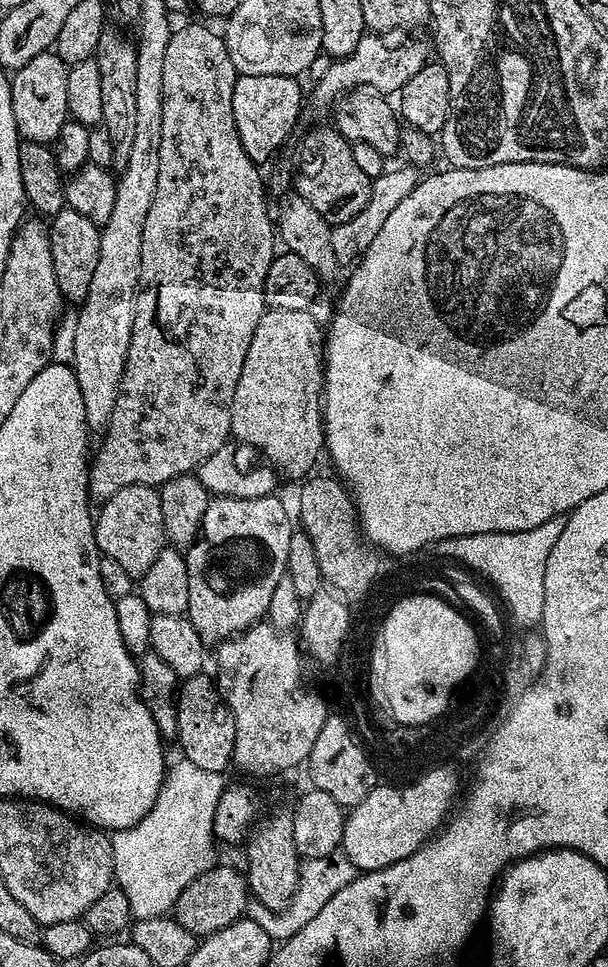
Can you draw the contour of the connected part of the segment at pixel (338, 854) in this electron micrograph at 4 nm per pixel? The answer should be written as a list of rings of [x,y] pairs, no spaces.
[[[340,850],[326,854],[326,858],[304,860],[300,865],[298,886],[294,890],[292,900],[284,909],[280,912],[271,912],[266,906],[252,902],[246,909],[247,919],[258,922],[258,926],[266,930],[273,942],[289,940],[291,936],[298,934],[298,930],[302,930],[302,926],[306,926],[306,922],[318,918],[318,910],[322,910],[322,906],[326,906],[326,902],[330,902],[330,898],[334,898],[334,894],[338,894],[342,886],[354,882],[357,874],[358,870],[350,862],[350,858],[346,858]]]

